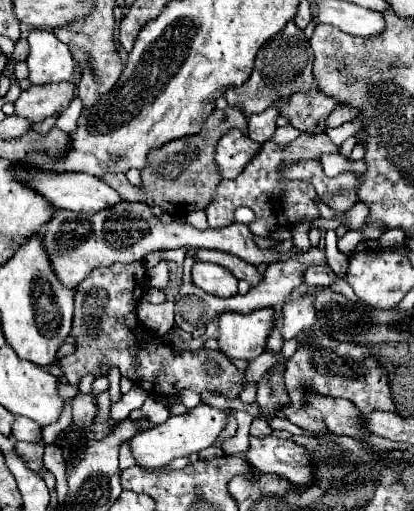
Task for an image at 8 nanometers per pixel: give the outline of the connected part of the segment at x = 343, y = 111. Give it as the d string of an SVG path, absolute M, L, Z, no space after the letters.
M339 105L327 119L327 129L352 121L358 115L358 110L349 105Z

